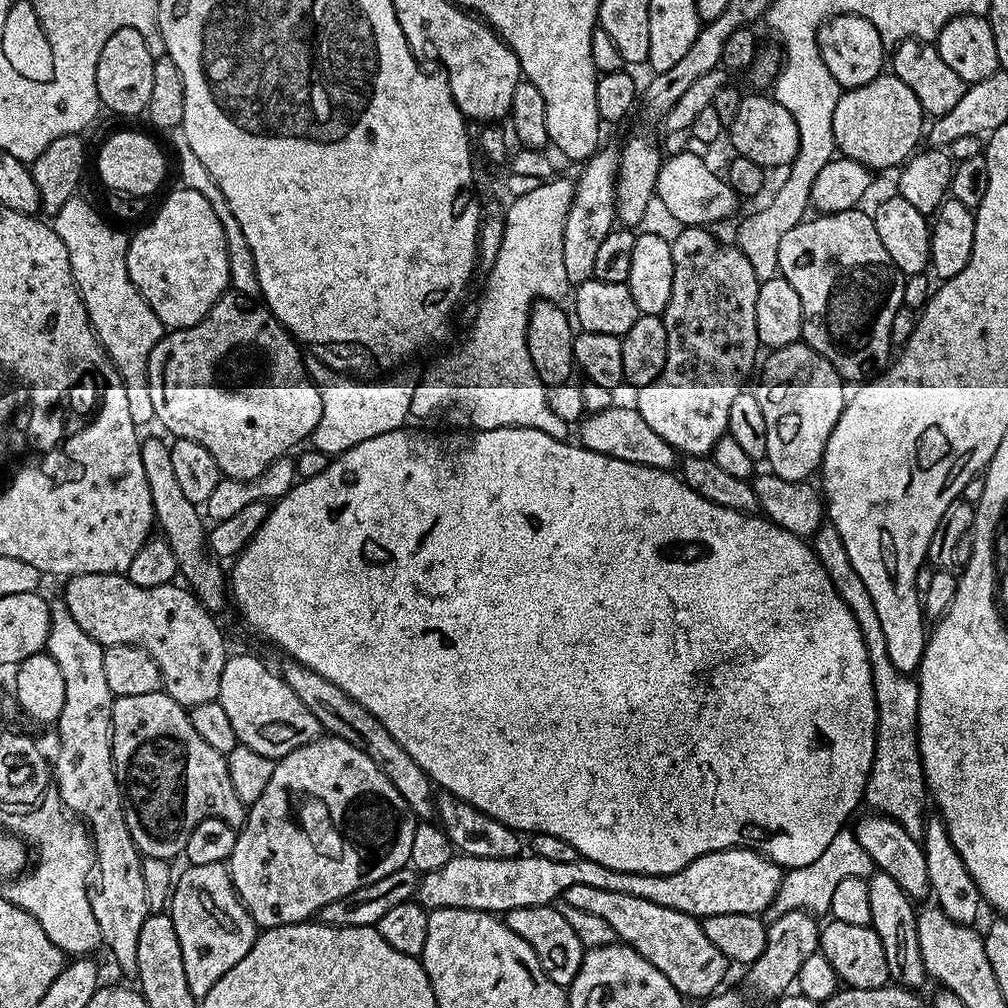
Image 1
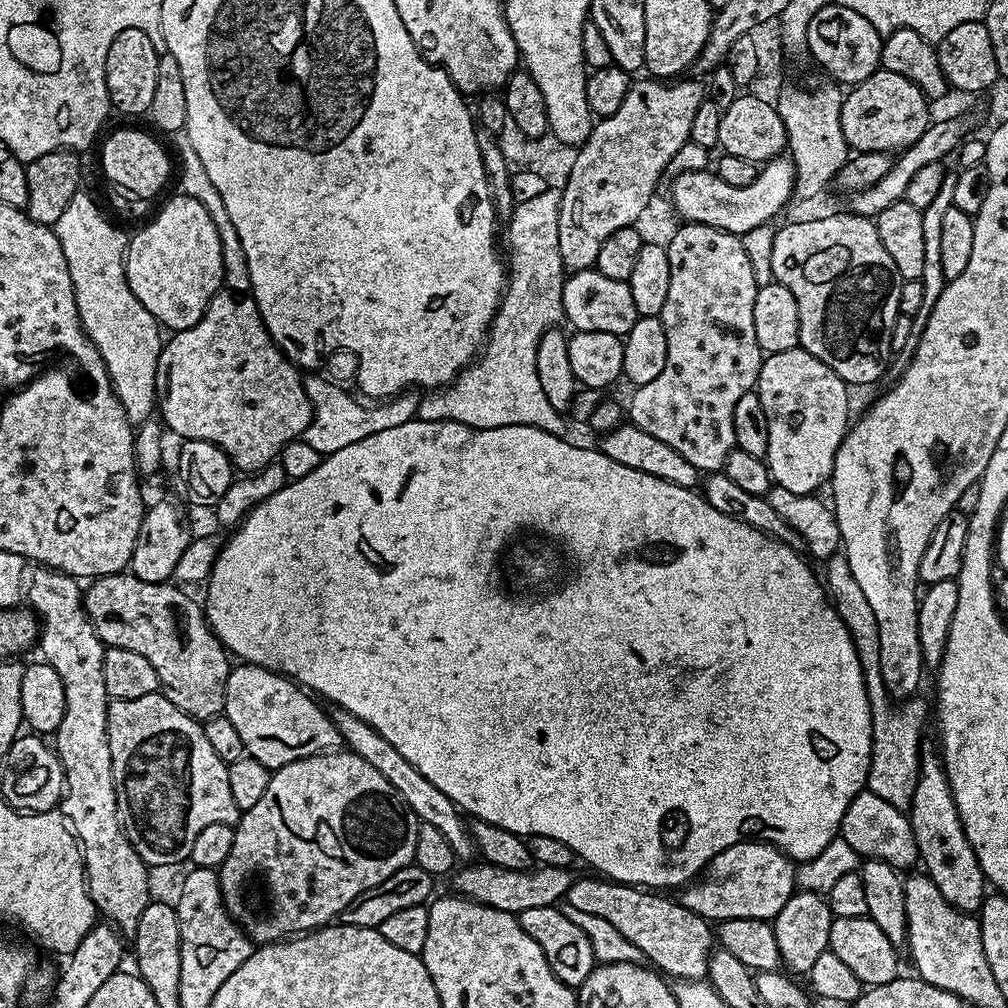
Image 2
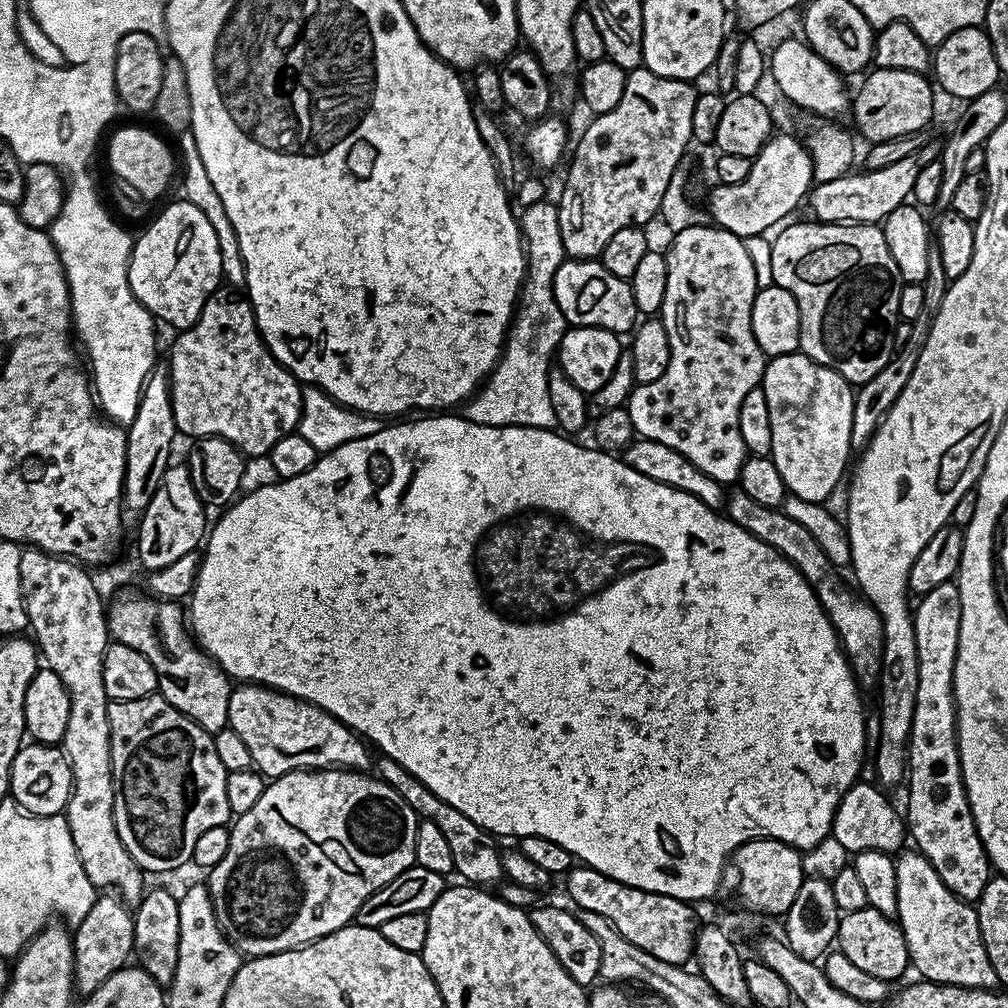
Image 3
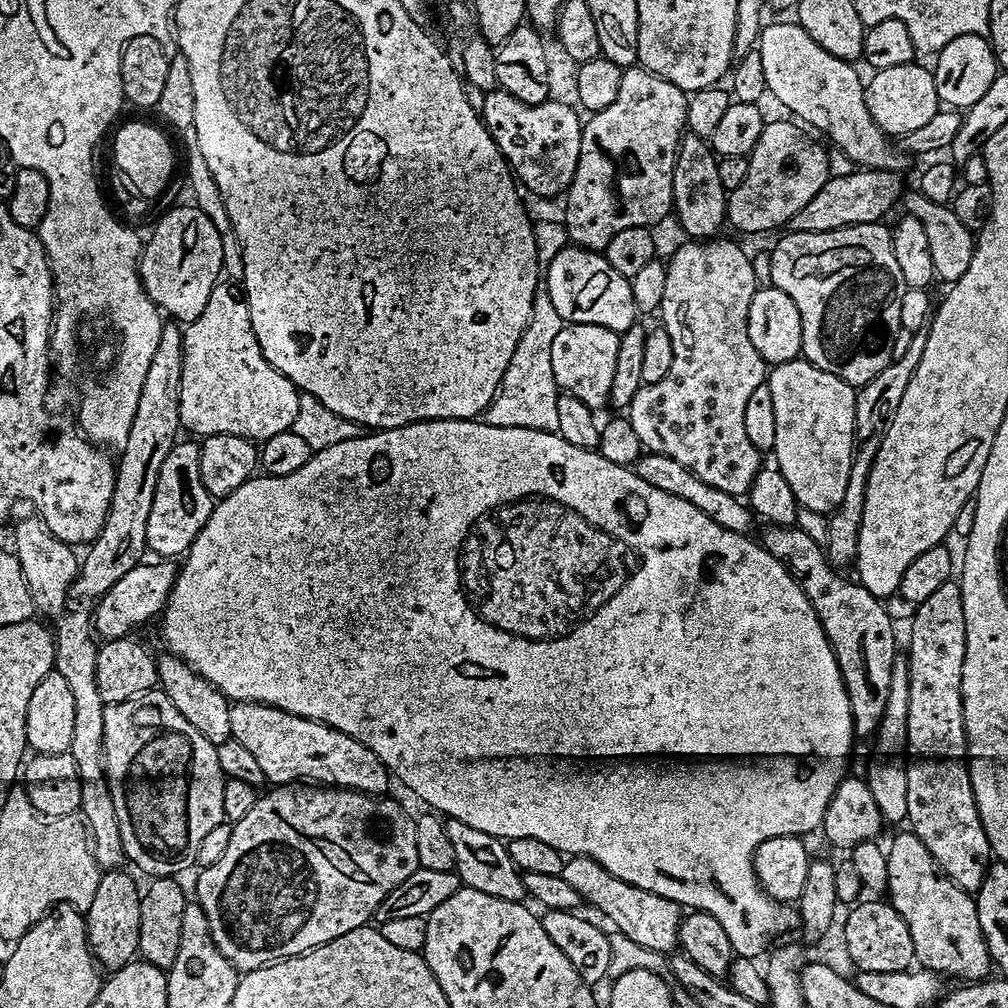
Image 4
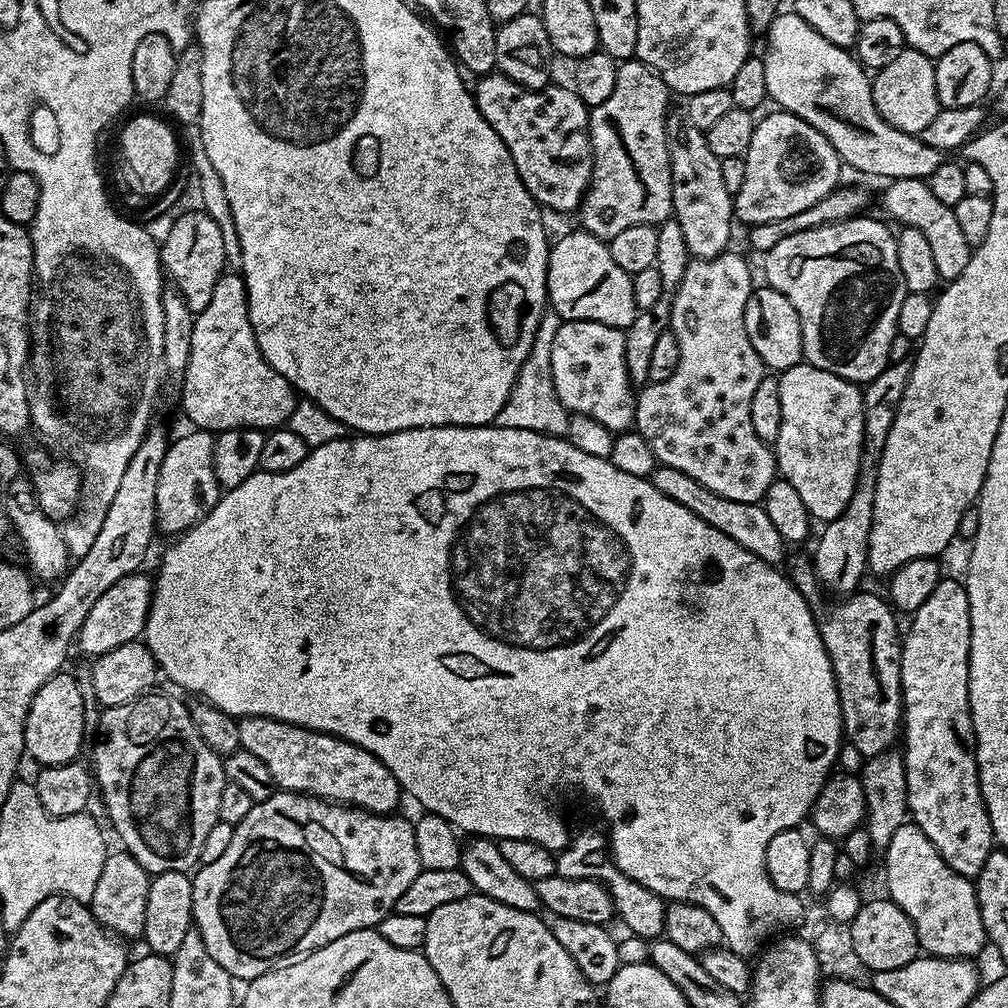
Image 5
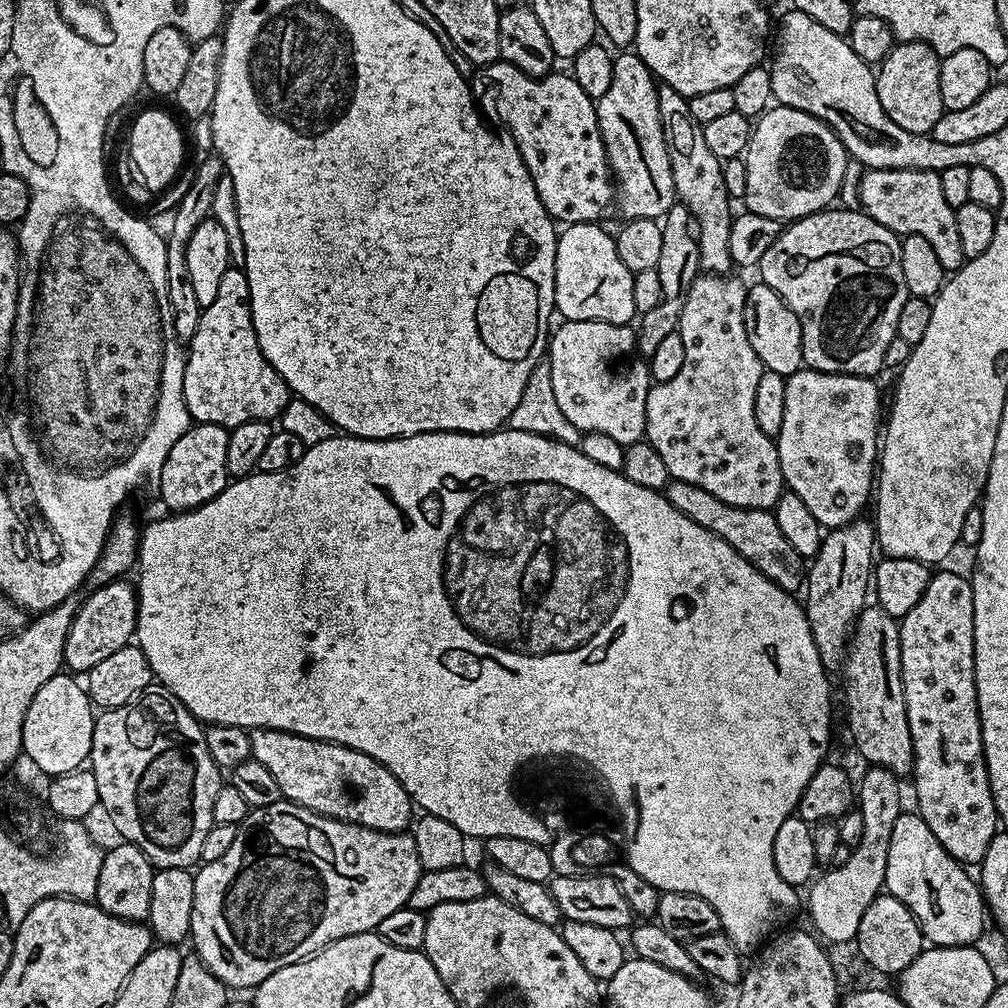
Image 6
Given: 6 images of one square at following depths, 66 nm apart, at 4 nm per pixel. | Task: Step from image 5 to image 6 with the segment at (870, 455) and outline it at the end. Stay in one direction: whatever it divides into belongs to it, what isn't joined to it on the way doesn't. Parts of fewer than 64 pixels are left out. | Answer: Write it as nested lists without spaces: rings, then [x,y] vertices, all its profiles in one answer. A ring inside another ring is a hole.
[[[857,518],[851,520],[849,524],[843,524],[841,528],[833,528],[824,532],[824,540],[820,544],[820,549],[816,556],[811,557],[810,563],[806,568],[806,592],[808,588],[808,600],[806,599],[806,611],[808,614],[808,621],[810,622],[810,630],[814,634],[814,646],[818,646],[818,658],[822,658],[825,669],[833,670],[839,669],[844,663],[844,655],[848,652],[848,639],[852,637],[852,630],[856,627],[856,621],[860,619],[860,611],[866,606],[867,598],[870,596],[870,585],[874,580],[874,559],[872,555],[877,555],[878,545],[876,543],[876,526],[871,519]]]

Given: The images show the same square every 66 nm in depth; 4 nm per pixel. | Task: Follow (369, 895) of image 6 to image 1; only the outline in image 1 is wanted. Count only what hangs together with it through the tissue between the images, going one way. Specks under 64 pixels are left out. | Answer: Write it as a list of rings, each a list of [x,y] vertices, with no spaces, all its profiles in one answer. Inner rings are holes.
[[[324,734],[320,739],[311,740],[306,746],[295,748],[290,754],[276,760],[276,769],[262,793],[262,798],[258,798],[258,802],[254,802],[247,809],[244,824],[236,833],[234,850],[226,861],[228,873],[242,906],[246,906],[257,929],[302,924],[311,921],[323,908],[330,906],[330,902],[338,902],[338,898],[346,898],[346,894],[354,894],[354,890],[370,886],[370,882],[378,882],[378,878],[386,878],[386,874],[394,874],[394,870],[405,867],[410,858],[417,823],[418,818],[410,810],[410,806],[406,806],[402,794],[394,790],[394,782],[390,782],[390,778],[386,778],[386,774],[382,774],[382,770],[378,770],[378,766],[374,766],[374,762],[366,758],[362,750],[358,750],[358,746],[350,746],[350,742],[342,738]]]

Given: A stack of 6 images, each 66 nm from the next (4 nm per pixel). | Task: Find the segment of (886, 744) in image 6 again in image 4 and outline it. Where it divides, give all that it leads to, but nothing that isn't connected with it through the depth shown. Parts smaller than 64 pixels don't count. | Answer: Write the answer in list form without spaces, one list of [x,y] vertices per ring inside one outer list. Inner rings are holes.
[[[768,524],[765,529],[764,549],[788,567],[794,582],[806,594],[810,606],[814,606],[834,650],[850,698],[853,733],[857,737],[875,737],[876,727],[882,722],[882,710],[886,710],[886,698],[890,698],[890,666],[898,658],[896,630],[892,627],[891,614],[884,609],[885,601],[833,568],[827,551],[806,530],[791,524]]]

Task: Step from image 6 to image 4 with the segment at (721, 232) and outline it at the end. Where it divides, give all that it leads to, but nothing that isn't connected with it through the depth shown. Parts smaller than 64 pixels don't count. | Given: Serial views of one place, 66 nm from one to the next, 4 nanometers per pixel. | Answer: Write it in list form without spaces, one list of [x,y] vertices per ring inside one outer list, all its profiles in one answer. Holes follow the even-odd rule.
[[[685,134],[680,138],[672,175],[672,207],[688,238],[712,238],[726,224],[728,197],[718,179],[717,155],[702,136]]]

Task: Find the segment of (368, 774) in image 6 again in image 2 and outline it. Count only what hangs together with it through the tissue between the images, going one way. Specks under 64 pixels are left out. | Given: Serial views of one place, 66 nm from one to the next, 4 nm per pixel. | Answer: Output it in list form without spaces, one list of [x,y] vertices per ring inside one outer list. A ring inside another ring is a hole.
[[[240,662],[228,673],[222,715],[230,718],[230,723],[238,729],[245,753],[262,762],[262,766],[275,770],[307,756],[319,756],[341,743],[331,715],[311,699],[315,700],[289,677],[259,664]]]

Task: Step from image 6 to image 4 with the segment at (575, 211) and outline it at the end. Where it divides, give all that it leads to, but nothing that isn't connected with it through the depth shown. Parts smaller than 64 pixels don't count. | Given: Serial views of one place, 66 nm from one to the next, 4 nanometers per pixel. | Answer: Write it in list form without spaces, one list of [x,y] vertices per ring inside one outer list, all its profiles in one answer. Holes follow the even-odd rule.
[[[499,86],[493,92],[483,93],[482,100],[484,124],[517,181],[536,196],[567,193],[582,146],[581,113],[556,98],[541,104],[523,104]]]

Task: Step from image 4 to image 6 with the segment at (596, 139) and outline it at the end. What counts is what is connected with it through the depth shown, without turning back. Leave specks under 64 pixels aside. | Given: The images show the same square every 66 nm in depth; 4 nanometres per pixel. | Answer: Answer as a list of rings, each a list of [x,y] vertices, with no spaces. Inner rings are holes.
[[[621,51],[613,59],[614,79],[610,90],[595,101],[596,117],[614,181],[614,204],[629,220],[660,220],[677,203],[670,154],[658,114],[658,81],[635,51]]]

